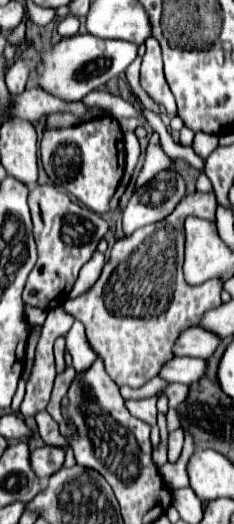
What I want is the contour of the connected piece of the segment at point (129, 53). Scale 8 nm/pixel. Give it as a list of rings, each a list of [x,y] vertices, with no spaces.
[[[80,33],[74,37],[62,39],[56,47],[46,49],[38,61],[38,85],[52,93],[54,97],[66,101],[80,101],[90,91],[104,85],[108,79],[119,77],[126,67],[136,59],[138,45],[126,41],[108,41],[98,39],[90,33]]]

